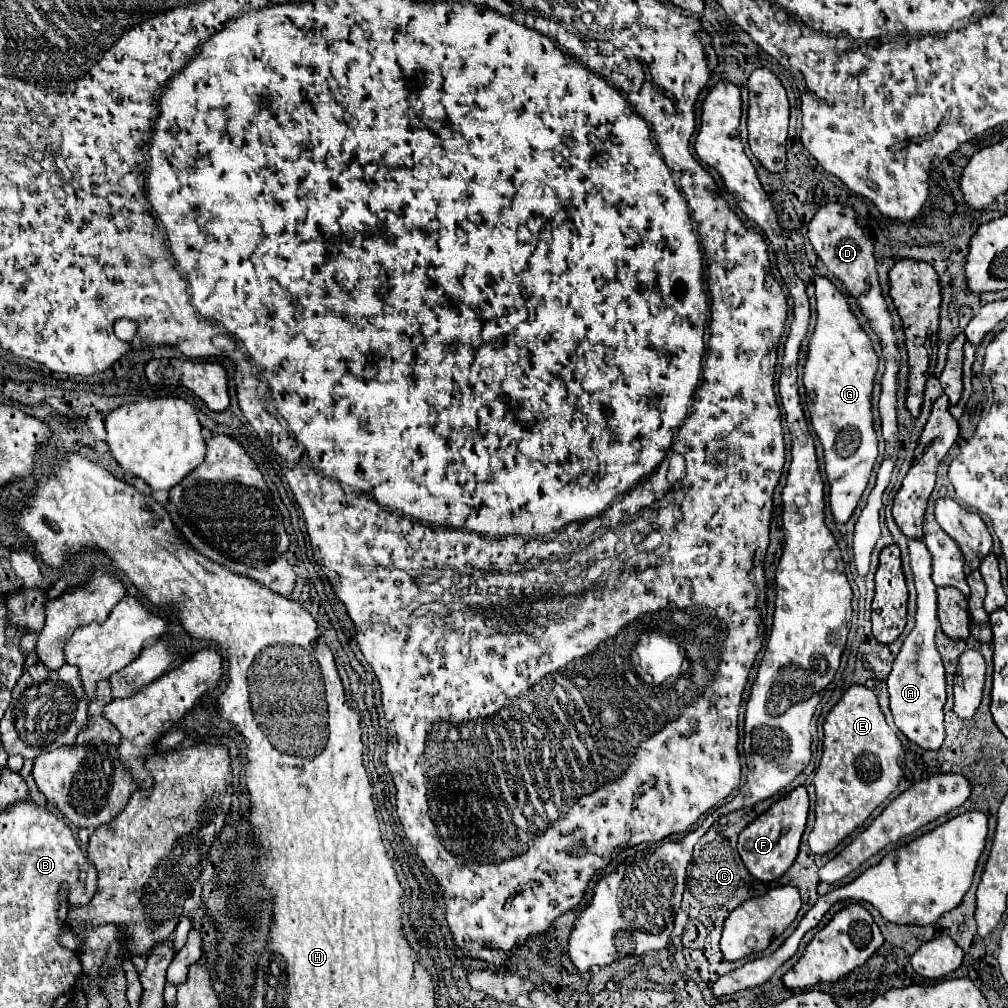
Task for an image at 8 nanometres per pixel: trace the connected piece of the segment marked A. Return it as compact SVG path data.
M919 540L909 542L911 568L917 588L917 624L905 638L901 652L893 662L893 670L887 676L889 704L895 726L917 746L925 750L939 750L945 738L943 728L943 706L945 706L945 668L935 646L937 620L937 586L931 580L931 554Z

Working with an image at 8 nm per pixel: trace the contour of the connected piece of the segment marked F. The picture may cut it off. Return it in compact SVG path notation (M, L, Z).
M797 786L793 792L789 792L785 798L777 800L769 810L765 810L761 816L757 816L741 834L739 834L739 854L745 862L747 870L763 882L779 880L789 866L795 862L801 836L807 824L807 812L809 812L809 798L807 790L803 786Z

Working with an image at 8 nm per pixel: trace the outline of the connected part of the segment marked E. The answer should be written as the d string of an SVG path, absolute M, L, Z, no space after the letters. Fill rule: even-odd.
M851 686L829 710L823 724L823 756L815 782L815 826L809 834L809 848L815 854L831 852L845 836L859 828L869 814L897 788L903 778L903 746L877 704L873 690Z

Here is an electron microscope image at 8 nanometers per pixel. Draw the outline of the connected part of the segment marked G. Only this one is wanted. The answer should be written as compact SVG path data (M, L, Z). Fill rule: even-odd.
M815 278L817 324L809 342L803 368L805 392L811 394L811 424L825 450L825 472L831 484L829 500L837 524L845 524L855 512L877 462L877 434L873 430L871 394L879 358L873 342L851 312L847 298L827 278Z

